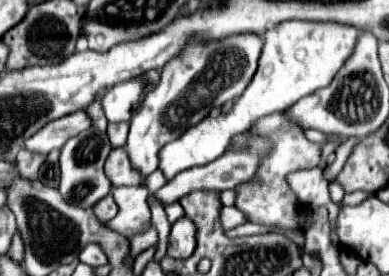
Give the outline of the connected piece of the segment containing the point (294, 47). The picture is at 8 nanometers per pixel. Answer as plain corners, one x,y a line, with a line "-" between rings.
283,22
283,26
267,30
263,36
265,44
259,58
259,68
233,108
217,118
207,116
197,126
191,126
187,132
183,132
177,140
161,148
159,170
163,172
165,180
173,180
179,172
193,166
213,162
229,148
231,138
249,132
259,118
275,112
285,112
299,98
329,86
335,74
353,54
357,38
359,30
353,26
339,26
333,22

